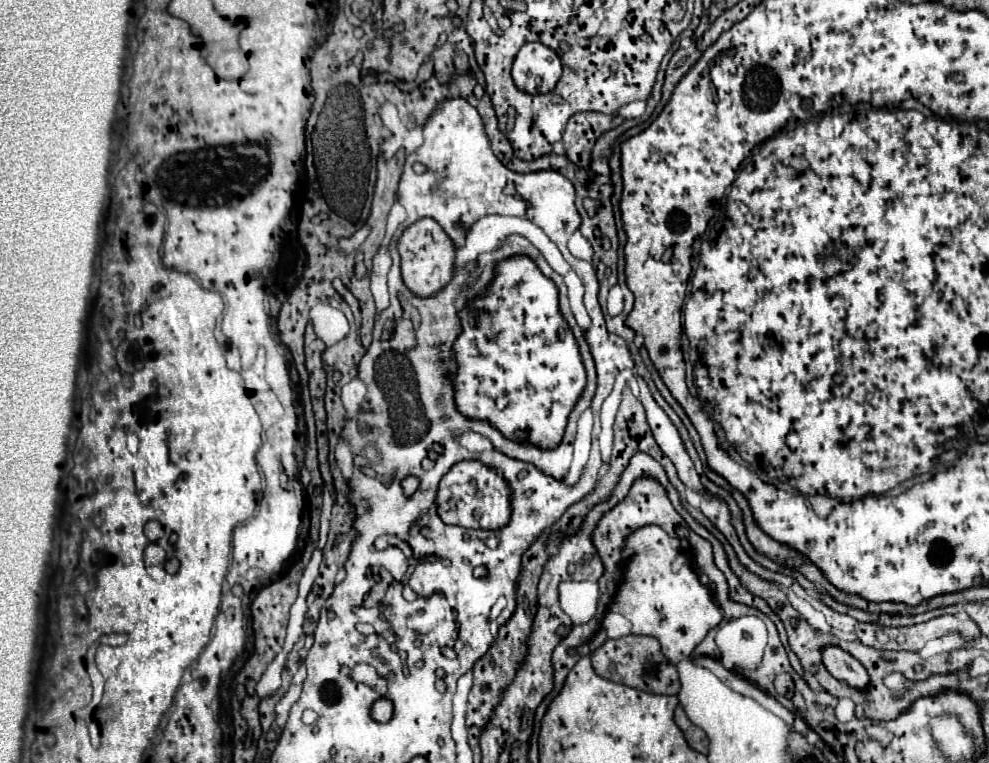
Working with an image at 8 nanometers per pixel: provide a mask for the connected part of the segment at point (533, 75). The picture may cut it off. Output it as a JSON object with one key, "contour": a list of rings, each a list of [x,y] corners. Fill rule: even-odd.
{"contour":[[[541,42],[521,46],[513,62],[513,82],[527,94],[549,94],[561,78],[559,56]]]}

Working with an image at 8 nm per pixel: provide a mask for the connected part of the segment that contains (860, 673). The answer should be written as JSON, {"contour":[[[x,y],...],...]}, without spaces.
{"contour":[[[825,646],[821,650],[821,656],[825,668],[837,680],[845,680],[853,688],[865,688],[869,684],[867,670],[849,652],[843,652],[837,646]]]}

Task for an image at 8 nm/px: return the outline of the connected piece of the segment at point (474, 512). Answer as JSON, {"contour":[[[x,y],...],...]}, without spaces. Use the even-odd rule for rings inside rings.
{"contour":[[[461,460],[441,478],[437,508],[445,524],[473,530],[499,530],[505,528],[511,518],[511,486],[499,470],[483,464],[481,460]]]}

